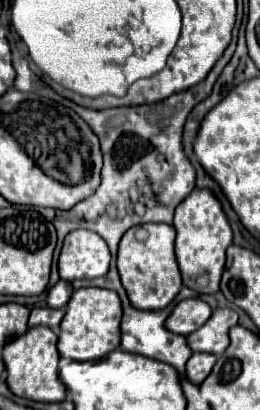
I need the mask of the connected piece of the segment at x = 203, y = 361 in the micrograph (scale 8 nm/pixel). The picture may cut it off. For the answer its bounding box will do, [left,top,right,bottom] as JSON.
[186,353,216,383]

